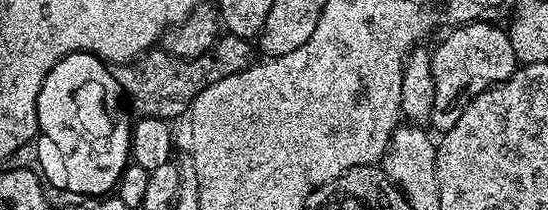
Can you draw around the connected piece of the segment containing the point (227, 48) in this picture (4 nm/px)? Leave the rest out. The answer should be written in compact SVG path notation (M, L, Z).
M225 33L198 59L176 59L164 49L153 49L136 60L137 68L133 68L133 65L117 65L112 68L112 73L120 88L133 94L133 107L141 111L137 113L173 121L176 115L186 114L186 105L192 103L206 85L215 85L215 81L231 77L231 73L252 67L255 56L251 46L250 40L241 35Z

